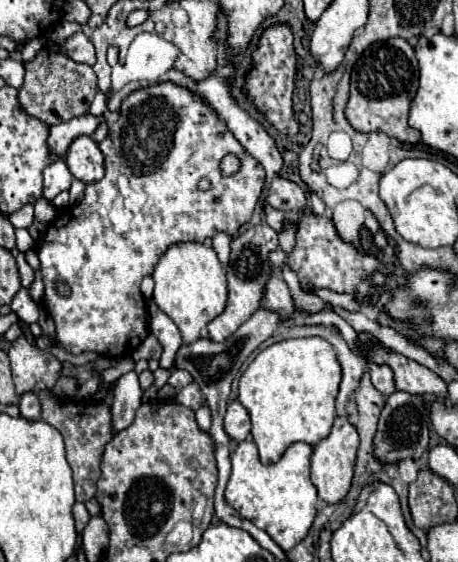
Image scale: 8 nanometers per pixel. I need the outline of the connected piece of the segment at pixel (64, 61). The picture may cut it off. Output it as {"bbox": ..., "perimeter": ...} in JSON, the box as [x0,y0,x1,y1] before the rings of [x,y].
{"bbox":[18,47,96,125],"perimeter":[[[44,47],[42,51],[38,51],[34,61],[26,63],[24,83],[18,89],[18,101],[24,113],[40,119],[46,125],[58,125],[72,117],[88,113],[96,91],[96,75],[90,65],[74,63],[72,59],[62,55],[58,47]]]}

